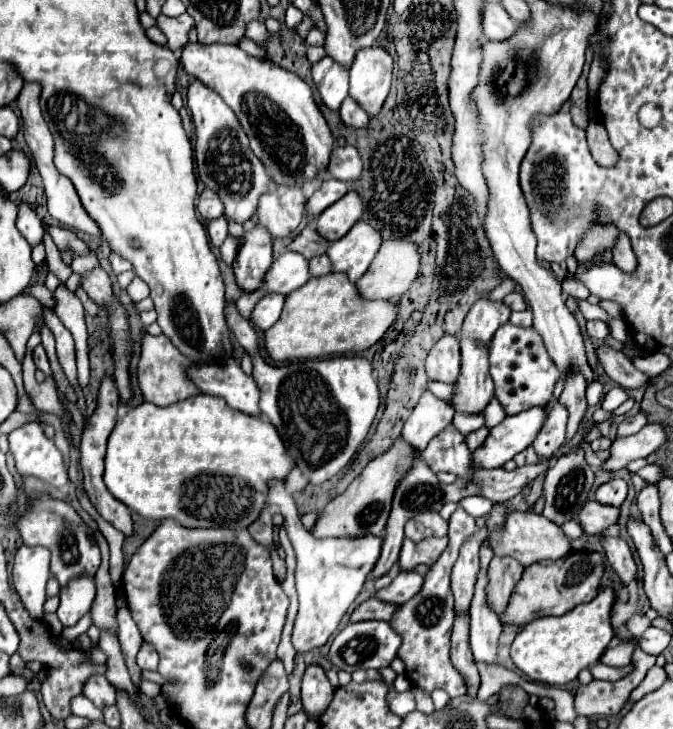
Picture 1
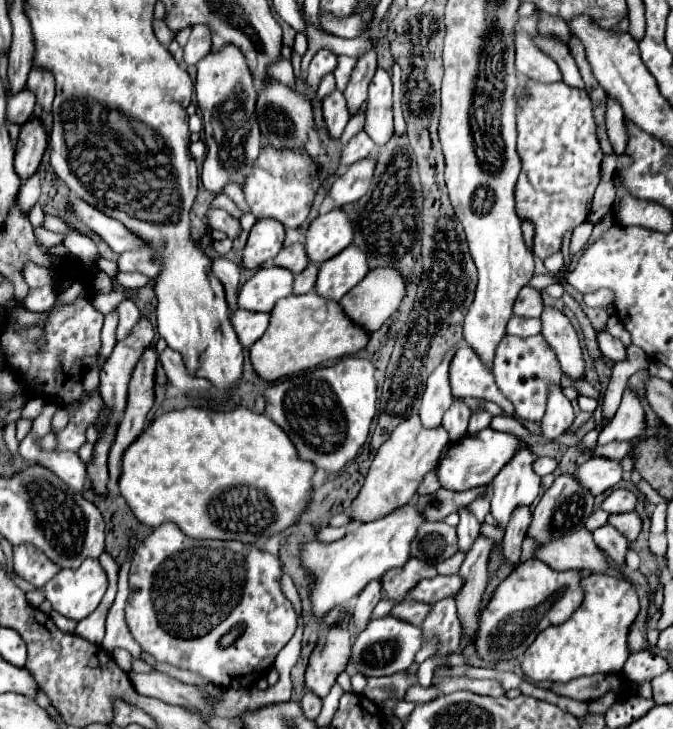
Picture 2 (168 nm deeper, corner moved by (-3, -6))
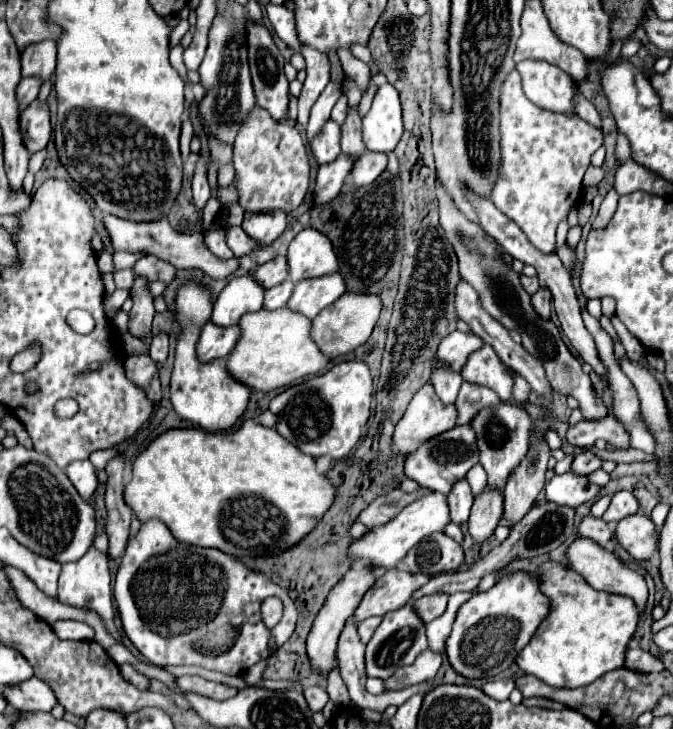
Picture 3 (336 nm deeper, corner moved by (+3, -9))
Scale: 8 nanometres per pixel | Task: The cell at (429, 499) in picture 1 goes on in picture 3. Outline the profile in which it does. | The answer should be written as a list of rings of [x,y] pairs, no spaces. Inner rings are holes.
[[[347,620],[345,630],[341,632],[339,638],[339,648],[337,648],[337,658],[339,658],[339,674],[347,686],[349,698],[355,706],[359,708],[371,708],[377,712],[385,712],[389,704],[395,702],[393,694],[379,694],[373,696],[365,690],[365,644],[361,644],[359,632],[357,632],[357,622]]]

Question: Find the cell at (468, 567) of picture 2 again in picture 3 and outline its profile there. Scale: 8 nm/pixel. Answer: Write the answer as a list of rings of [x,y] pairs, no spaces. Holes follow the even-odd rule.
[[[485,492],[475,498],[473,508],[471,508],[471,518],[469,518],[469,534],[473,542],[483,544],[493,536],[499,520],[503,516],[503,496],[499,492]]]

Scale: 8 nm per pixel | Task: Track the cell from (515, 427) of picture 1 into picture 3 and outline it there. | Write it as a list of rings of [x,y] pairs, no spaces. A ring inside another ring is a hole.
[[[455,426],[449,432],[443,432],[441,436],[435,436],[419,446],[417,452],[413,452],[405,460],[405,476],[417,480],[421,486],[449,494],[453,490],[453,484],[457,480],[463,480],[473,468],[473,464],[479,464],[479,452],[477,452],[477,436],[471,426]]]

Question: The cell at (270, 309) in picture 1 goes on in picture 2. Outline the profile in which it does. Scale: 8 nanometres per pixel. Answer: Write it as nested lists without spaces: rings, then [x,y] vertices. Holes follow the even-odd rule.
[[[229,311],[231,327],[235,329],[239,343],[243,347],[253,345],[269,325],[269,313],[243,313],[243,311]]]

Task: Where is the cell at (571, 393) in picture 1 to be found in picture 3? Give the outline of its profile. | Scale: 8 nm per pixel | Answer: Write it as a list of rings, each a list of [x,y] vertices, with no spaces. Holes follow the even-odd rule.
[[[539,288],[539,292],[531,298],[531,304],[535,308],[535,312],[543,318],[543,320],[551,320],[551,296],[547,290]]]

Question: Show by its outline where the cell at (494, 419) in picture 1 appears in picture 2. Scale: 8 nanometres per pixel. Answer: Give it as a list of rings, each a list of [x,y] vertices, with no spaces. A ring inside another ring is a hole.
[[[463,345],[455,353],[455,361],[451,363],[451,387],[457,397],[477,397],[485,401],[493,401],[513,415],[513,403],[497,389],[493,371],[481,361],[481,357],[469,347]]]

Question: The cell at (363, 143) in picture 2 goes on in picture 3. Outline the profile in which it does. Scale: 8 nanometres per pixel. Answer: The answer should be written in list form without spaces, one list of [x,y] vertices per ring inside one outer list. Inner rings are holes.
[[[341,152],[341,156],[337,156],[337,160],[333,160],[333,164],[323,164],[317,172],[315,202],[325,204],[325,202],[333,200],[339,194],[351,168],[353,168],[353,158],[343,156],[343,152]]]

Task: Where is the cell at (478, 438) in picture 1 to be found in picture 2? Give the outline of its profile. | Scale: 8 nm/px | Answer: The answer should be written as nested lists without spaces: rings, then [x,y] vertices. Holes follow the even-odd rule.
[[[485,409],[473,411],[473,413],[471,413],[471,419],[469,419],[469,431],[471,431],[471,433],[477,433],[479,429],[489,427],[491,419],[493,419],[493,415],[491,415],[489,411],[485,411]]]

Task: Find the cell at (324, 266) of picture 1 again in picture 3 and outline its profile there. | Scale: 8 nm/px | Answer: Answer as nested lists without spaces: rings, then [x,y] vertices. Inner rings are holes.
[[[285,280],[285,282],[269,288],[265,292],[265,308],[267,310],[277,310],[277,308],[287,306],[289,296],[293,294],[293,288],[295,288],[295,284],[291,280]]]

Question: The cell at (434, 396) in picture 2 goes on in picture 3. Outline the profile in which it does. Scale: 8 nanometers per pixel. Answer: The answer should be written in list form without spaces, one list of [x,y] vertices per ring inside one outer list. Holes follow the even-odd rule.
[[[455,330],[447,338],[441,340],[439,350],[437,350],[437,360],[441,364],[445,364],[447,368],[453,368],[455,372],[459,372],[461,366],[465,364],[467,356],[471,352],[479,350],[481,346],[483,346],[483,340],[479,336]]]

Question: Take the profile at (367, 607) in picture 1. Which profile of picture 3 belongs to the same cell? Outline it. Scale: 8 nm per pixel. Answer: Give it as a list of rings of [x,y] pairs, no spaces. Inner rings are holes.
[[[447,594],[423,596],[423,598],[419,598],[419,600],[413,602],[413,608],[415,608],[415,612],[421,616],[421,620],[423,620],[425,624],[429,624],[431,620],[439,618],[439,616],[445,612],[445,608],[447,608],[447,598],[449,598]]]

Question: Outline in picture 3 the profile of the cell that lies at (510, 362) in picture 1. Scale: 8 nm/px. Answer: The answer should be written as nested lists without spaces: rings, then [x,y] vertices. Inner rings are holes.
[[[513,372],[513,394],[511,394],[513,402],[519,404],[519,406],[527,404],[529,402],[529,392],[531,392],[529,382],[523,376],[519,376],[519,374]]]

